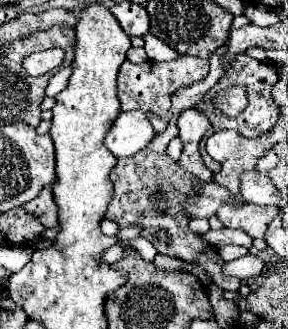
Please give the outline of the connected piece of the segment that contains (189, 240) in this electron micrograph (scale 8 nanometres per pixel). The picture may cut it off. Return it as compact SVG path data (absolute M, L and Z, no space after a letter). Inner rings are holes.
M225 45L223 49L219 49L219 51L215 51L215 55L211 57L211 71L209 71L209 77L207 77L205 81L193 83L191 87L185 87L183 91L173 93L173 97L171 97L171 101L173 101L173 105L171 105L173 117L171 117L167 129L165 129L163 133L155 135L155 139L151 141L151 145L145 147L143 151L139 151L137 155L117 159L117 165L115 165L113 171L111 171L114 193L108 205L105 218L119 223L121 229L131 225L141 226L143 229L142 236L145 237L145 239L149 239L149 241L159 249L159 253L171 255L171 257L179 257L179 259L183 259L183 261L187 261L187 263L195 263L195 265L203 267L203 269L211 275L213 283L217 283L221 289L225 289L225 291L237 291L239 285L241 285L241 281L239 281L239 279L227 279L227 277L221 273L223 261L221 261L219 253L215 251L215 247L211 247L209 243L201 241L199 235L191 233L189 227L187 227L191 217L187 217L187 215L184 214L185 199L197 193L197 190L202 185L201 181L195 179L195 177L191 177L185 169L181 169L181 167L179 167L171 157L167 157L167 153L165 153L169 141L171 141L173 137L179 135L179 129L177 129L177 117L179 117L179 113L181 113L183 109L191 107L191 105L197 105L197 103L205 97L205 93L221 79L221 75L223 75L221 55L223 55L225 51L227 51L227 45ZM157 192L166 193L168 209L165 213L157 213L157 211L153 209L153 201L155 201L155 194ZM157 231L165 231L167 237L169 237L171 241L169 241L169 243L157 241L157 235L155 235Z

